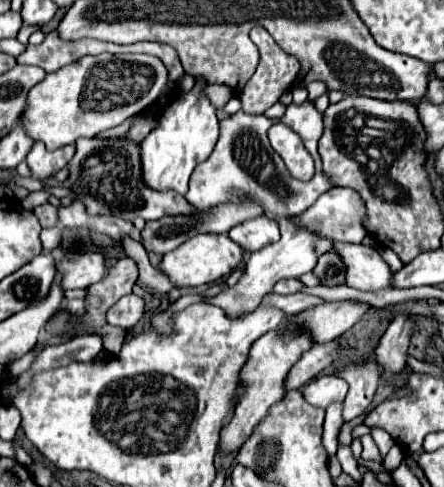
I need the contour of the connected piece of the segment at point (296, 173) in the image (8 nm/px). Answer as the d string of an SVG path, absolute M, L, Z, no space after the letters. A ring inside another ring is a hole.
M275 122L269 128L269 138L291 176L301 182L309 182L315 174L315 165L300 136L289 130L287 124Z

